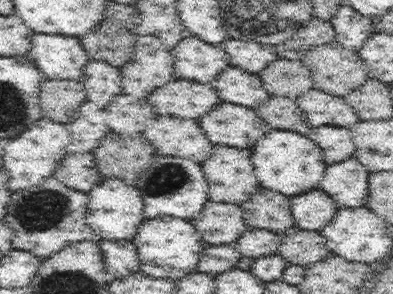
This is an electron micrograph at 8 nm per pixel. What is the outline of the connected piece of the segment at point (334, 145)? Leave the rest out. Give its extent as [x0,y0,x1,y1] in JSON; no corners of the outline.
[308,126,356,166]

